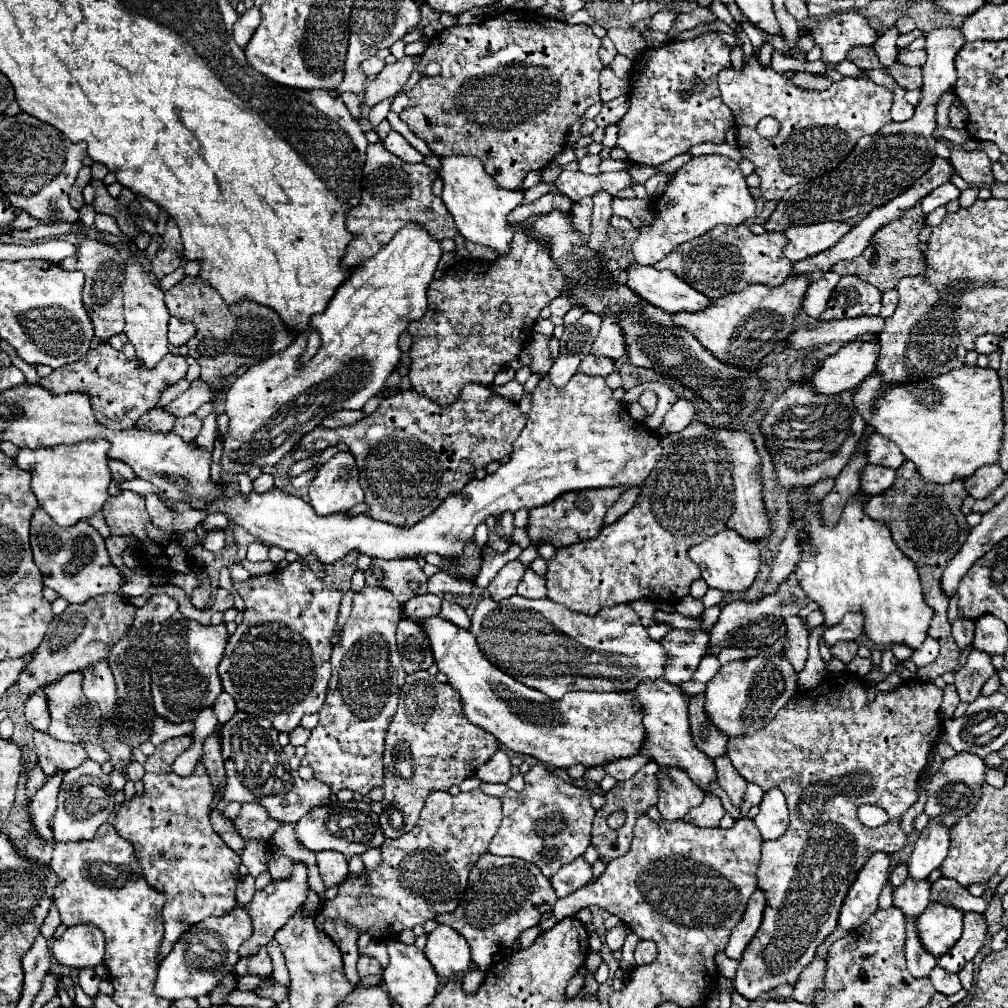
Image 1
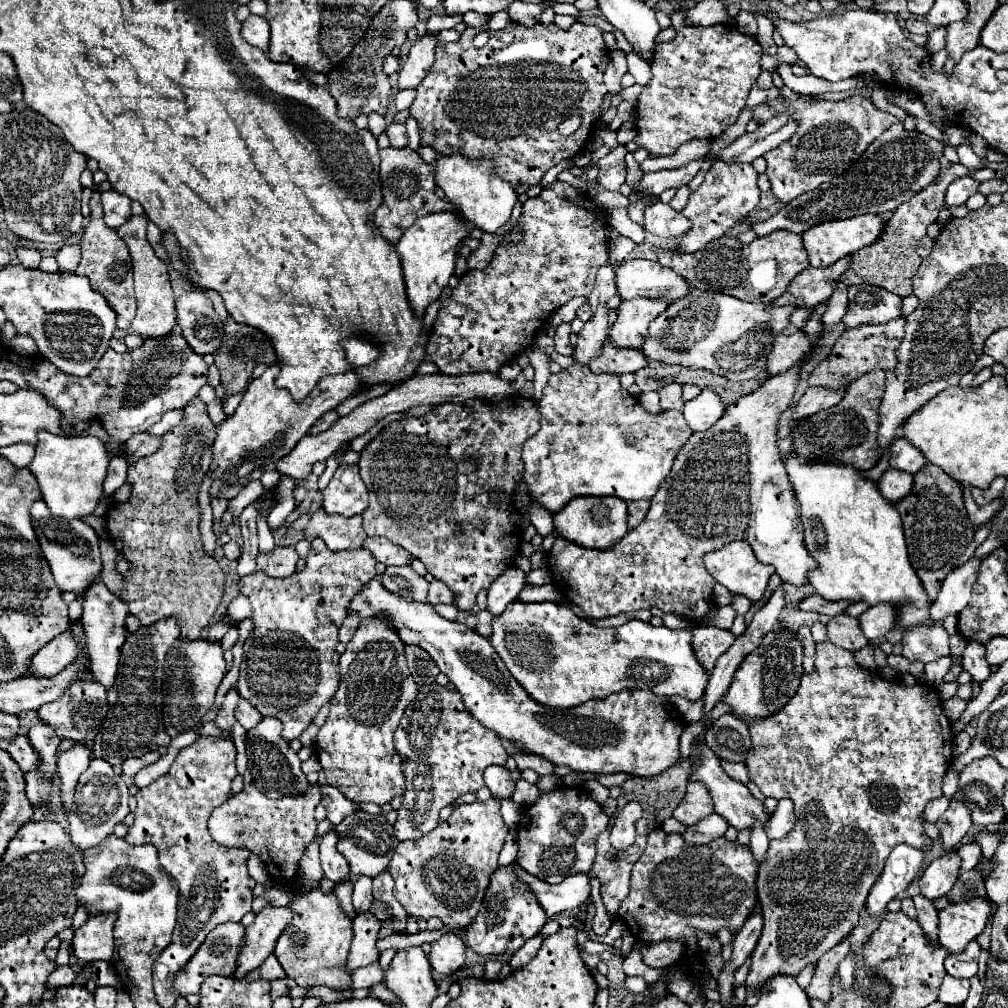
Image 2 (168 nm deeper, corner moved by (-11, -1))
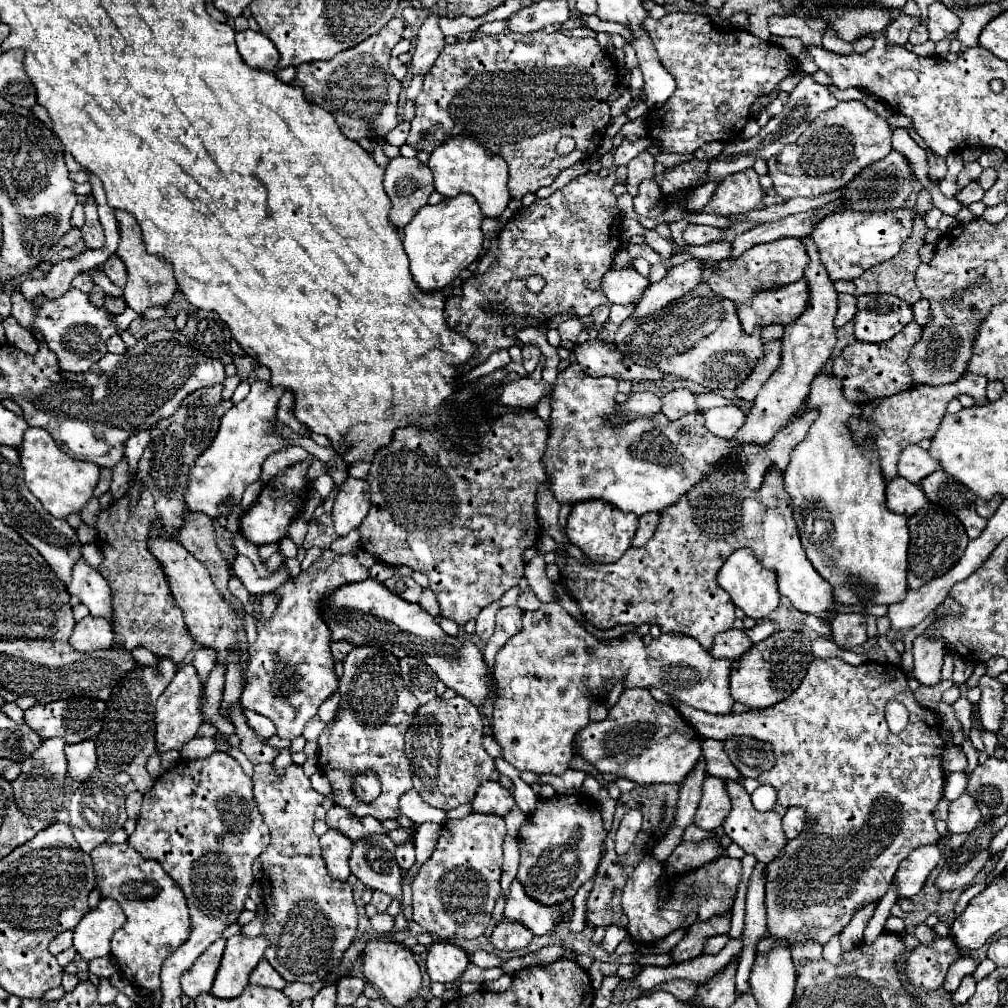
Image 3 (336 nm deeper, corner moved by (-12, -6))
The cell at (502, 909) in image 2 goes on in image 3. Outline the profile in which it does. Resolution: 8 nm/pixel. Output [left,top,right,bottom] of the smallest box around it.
[489,916,533,952]

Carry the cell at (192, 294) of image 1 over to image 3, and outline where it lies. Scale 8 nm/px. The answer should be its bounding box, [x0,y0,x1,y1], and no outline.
[231,354,257,380]

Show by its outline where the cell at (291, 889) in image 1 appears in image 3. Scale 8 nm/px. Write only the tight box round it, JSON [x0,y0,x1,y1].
[211,934,269,998]

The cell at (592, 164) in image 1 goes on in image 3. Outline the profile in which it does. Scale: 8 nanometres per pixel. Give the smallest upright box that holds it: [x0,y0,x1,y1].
[613,138,651,164]

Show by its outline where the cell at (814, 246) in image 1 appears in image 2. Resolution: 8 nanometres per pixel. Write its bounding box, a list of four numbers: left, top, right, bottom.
[804,215,886,267]

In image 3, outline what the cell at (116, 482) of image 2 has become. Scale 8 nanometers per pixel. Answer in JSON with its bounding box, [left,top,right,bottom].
[95,468,111,498]

